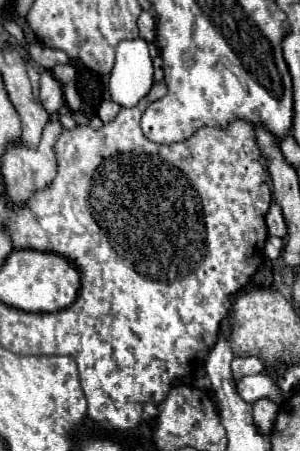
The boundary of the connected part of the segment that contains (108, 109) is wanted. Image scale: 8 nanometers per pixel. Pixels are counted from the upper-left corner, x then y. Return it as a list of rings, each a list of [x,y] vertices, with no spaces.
[[[103,101],[101,107],[99,107],[99,117],[101,117],[101,121],[103,121],[103,123],[113,121],[113,119],[117,117],[119,109],[121,109],[121,107],[119,107],[115,101]]]

